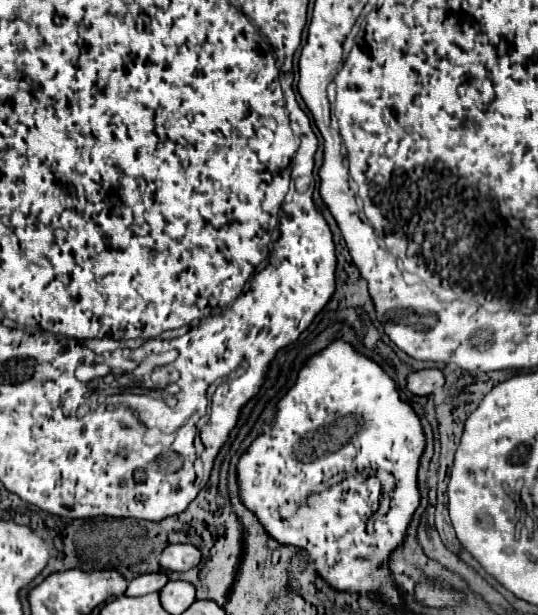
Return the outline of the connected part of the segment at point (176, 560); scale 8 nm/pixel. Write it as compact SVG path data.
M171 544L161 552L159 568L163 572L187 572L201 560L201 552L191 544Z

